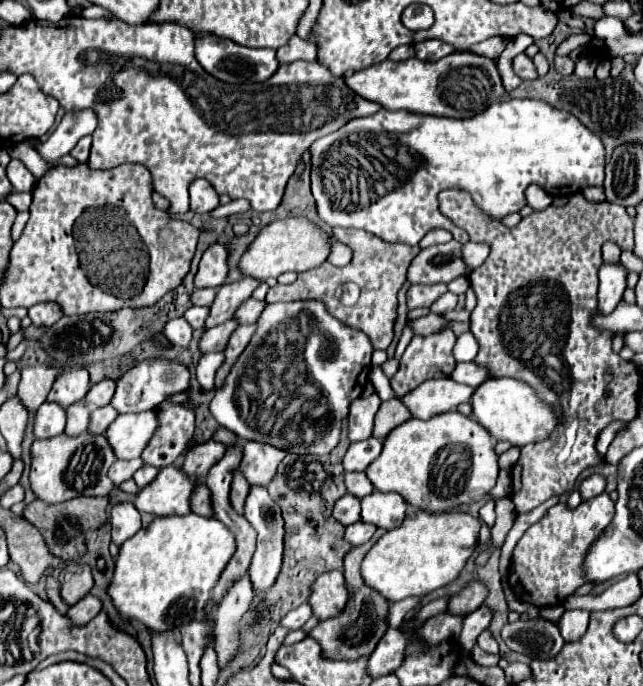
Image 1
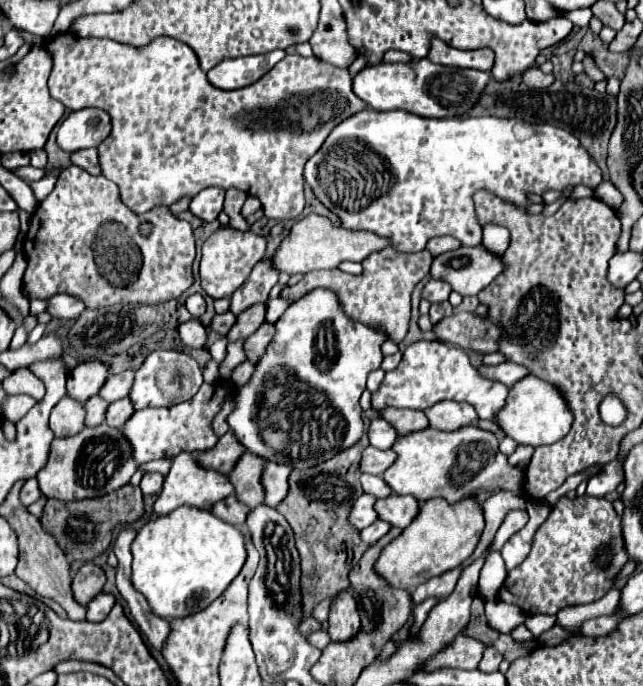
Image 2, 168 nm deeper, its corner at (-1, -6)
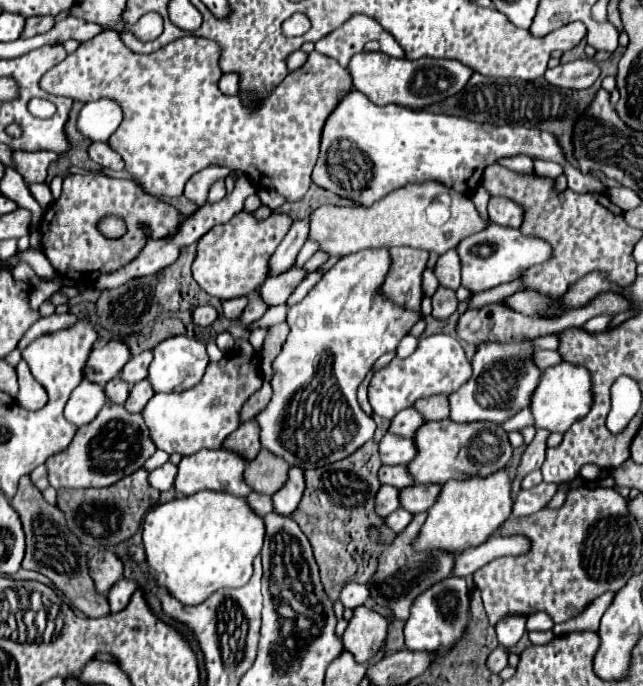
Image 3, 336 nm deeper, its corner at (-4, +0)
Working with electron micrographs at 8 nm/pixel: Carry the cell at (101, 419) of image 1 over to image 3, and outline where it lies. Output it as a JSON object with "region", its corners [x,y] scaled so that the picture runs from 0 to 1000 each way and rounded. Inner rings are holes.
{"region":[[[222,552],[219,558],[210,558],[207,567],[204,567],[204,573],[201,573],[201,582],[198,582],[198,587],[194,587],[198,599],[219,602],[222,593],[229,590],[229,585],[232,585],[238,576],[241,576],[241,570],[238,570],[238,564],[235,564],[235,558],[232,558],[229,552]]]}

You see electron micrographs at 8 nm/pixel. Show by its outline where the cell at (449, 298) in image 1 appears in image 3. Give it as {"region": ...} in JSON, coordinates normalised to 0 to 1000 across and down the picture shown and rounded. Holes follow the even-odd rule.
{"region":[[[683,418],[673,430],[673,462],[677,465],[695,465],[698,459],[708,456],[714,439],[708,433],[708,424],[695,418]]]}

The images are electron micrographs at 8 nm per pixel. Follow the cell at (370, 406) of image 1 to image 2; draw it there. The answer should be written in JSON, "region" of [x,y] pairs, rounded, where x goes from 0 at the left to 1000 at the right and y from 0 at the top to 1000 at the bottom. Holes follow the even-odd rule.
{"region":[[[585,608],[585,611],[575,614],[572,643],[575,643],[579,652],[585,652],[585,655],[607,655],[607,652],[613,649],[616,637],[619,637],[619,634],[616,634],[616,628],[610,625],[607,617],[594,614],[591,608]]]}

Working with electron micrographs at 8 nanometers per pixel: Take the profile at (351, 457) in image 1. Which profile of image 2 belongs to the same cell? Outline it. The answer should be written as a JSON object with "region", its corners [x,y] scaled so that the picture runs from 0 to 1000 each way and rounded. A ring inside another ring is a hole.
{"region":[[[569,652],[563,657],[560,687],[575,690],[575,692],[594,692],[597,684],[603,684],[613,669],[616,669],[616,660],[610,655],[591,657],[591,655],[582,655],[582,652]]]}

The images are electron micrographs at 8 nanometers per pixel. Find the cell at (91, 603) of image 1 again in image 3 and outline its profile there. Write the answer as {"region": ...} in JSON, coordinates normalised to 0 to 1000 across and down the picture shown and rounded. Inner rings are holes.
{"region":[[[185,844],[176,859],[170,862],[170,882],[173,882],[173,891],[191,891],[204,873],[204,867],[213,862],[213,847],[207,844]]]}

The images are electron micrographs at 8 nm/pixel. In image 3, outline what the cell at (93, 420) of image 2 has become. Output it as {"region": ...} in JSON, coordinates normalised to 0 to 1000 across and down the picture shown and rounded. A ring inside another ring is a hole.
{"region":[[[179,550],[179,552],[173,552],[173,555],[163,561],[163,573],[166,573],[170,585],[176,585],[176,587],[188,587],[188,590],[194,587],[201,570],[204,570],[201,558],[194,558],[188,550]]]}

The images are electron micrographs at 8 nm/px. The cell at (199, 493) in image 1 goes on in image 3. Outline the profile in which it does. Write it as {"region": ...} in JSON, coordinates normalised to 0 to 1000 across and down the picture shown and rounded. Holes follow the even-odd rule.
{"region":[[[390,719],[390,722],[384,722],[381,727],[384,727],[384,733],[387,733],[393,742],[400,742],[400,751],[406,751],[406,754],[412,754],[415,748],[425,745],[425,730],[421,730],[421,724],[415,724],[415,722],[409,722],[409,719]]]}

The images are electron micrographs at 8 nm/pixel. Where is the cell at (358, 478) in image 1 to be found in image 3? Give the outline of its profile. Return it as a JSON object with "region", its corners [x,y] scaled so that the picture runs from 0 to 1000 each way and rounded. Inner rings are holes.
{"region":[[[596,678],[589,687],[589,698],[596,707],[611,707],[617,713],[627,713],[627,710],[636,710],[645,704],[630,678],[614,678],[614,681]]]}

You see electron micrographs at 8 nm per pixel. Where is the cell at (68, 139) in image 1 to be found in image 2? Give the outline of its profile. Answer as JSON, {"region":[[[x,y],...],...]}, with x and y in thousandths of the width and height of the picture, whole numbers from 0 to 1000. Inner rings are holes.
{"region":[[[159,159],[112,162],[90,188],[90,214],[96,220],[124,220],[152,214],[171,194],[171,171]]]}

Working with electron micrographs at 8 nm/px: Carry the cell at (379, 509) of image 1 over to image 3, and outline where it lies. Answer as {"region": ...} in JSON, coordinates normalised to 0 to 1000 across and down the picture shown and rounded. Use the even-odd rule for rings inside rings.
{"region":[[[664,704],[664,707],[639,707],[624,713],[624,739],[636,748],[655,748],[664,745],[683,724],[686,707]]]}

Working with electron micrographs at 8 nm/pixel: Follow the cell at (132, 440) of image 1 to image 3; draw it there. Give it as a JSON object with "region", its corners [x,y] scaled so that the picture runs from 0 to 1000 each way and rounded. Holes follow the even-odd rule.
{"region":[[[375,512],[350,515],[344,526],[325,529],[319,544],[331,544],[331,550],[316,550],[303,564],[272,573],[241,573],[235,585],[222,596],[226,617],[232,617],[232,628],[244,652],[257,660],[300,663],[313,655],[341,655],[353,634],[359,634],[372,620],[372,599],[384,587],[384,582],[406,567],[409,541],[400,517],[378,517]]]}

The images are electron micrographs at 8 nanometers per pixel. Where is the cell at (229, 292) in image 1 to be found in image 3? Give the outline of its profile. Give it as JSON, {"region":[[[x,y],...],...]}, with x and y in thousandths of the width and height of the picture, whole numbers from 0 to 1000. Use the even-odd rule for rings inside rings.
{"region":[[[481,316],[456,322],[449,340],[443,343],[443,348],[434,354],[431,366],[425,369],[421,380],[418,380],[418,392],[421,401],[434,401],[437,395],[443,395],[446,389],[453,389],[462,378],[462,369],[468,366],[471,354],[481,345]]]}

